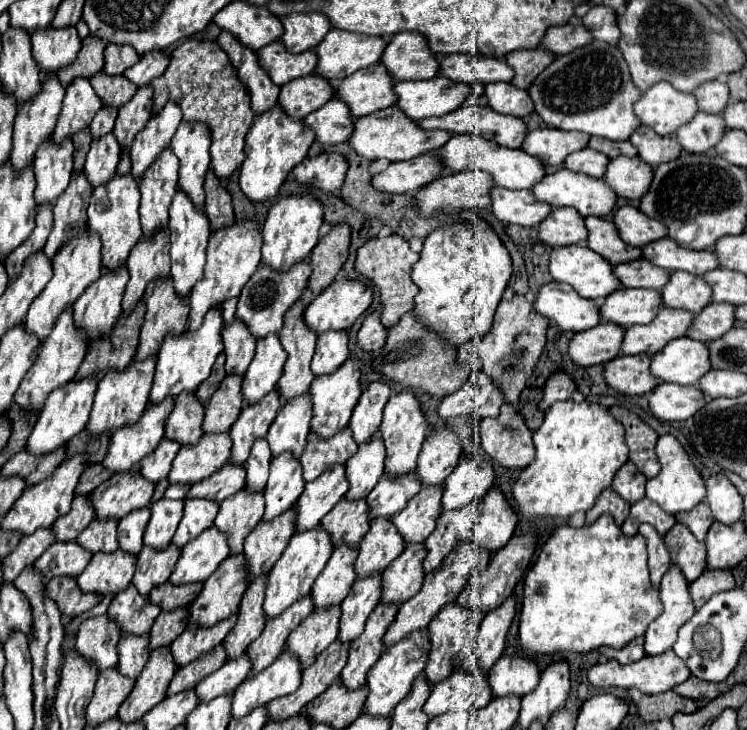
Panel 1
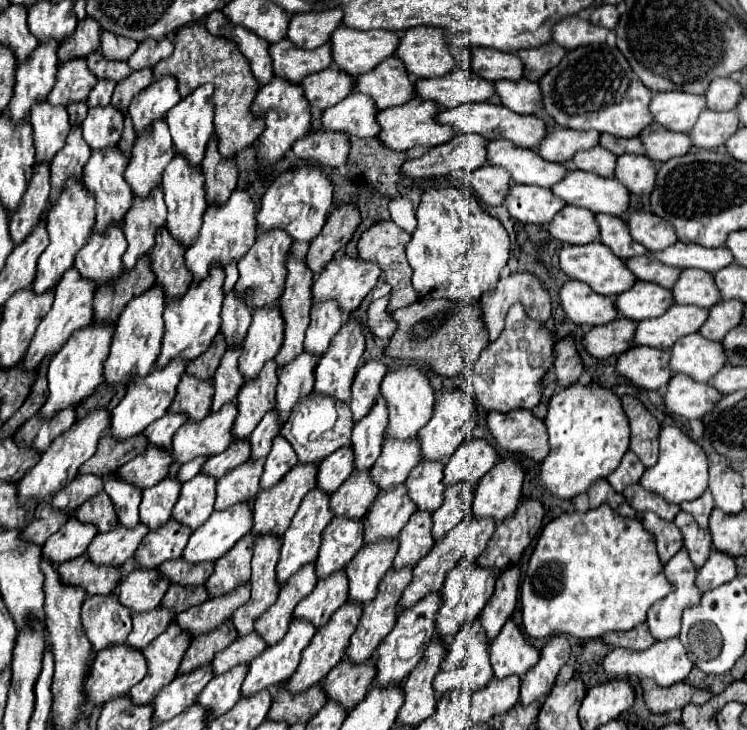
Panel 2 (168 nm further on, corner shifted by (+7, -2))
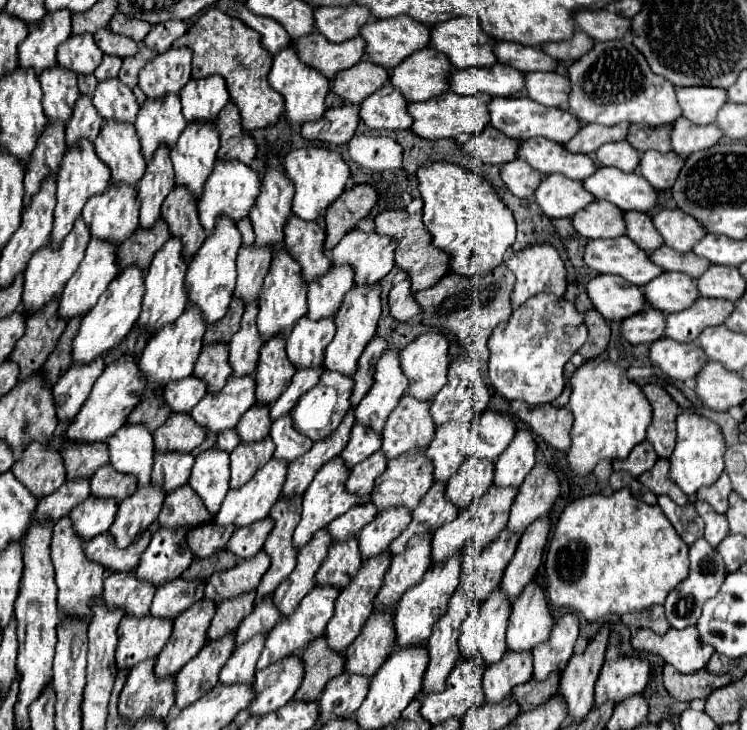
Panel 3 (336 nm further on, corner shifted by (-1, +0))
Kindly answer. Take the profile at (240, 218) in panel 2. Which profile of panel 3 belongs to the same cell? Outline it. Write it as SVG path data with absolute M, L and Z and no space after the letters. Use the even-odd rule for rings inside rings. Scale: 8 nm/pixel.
M216 161L214 171L206 181L206 191L202 191L202 199L198 199L198 215L204 229L212 231L218 215L228 215L234 221L246 217L258 197L258 187L260 187L260 177L248 165L240 161Z

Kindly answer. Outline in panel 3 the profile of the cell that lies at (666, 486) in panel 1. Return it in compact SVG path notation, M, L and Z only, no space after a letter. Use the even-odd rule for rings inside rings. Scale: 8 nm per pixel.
M684 409L678 415L678 441L670 457L670 477L690 497L700 487L712 485L720 477L720 473L724 471L724 451L726 451L726 441L720 425L710 421L708 417L694 413L692 409Z

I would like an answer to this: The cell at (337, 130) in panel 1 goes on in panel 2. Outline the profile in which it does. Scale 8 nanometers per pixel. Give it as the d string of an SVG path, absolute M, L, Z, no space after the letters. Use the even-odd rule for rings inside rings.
M350 93L346 99L322 113L322 129L340 131L354 137L378 135L376 107L368 95Z

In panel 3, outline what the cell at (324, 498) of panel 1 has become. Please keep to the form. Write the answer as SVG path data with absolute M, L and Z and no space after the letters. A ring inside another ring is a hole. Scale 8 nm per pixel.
M354 423L350 441L348 441L346 449L342 451L342 457L348 467L354 467L356 463L360 463L366 457L370 457L372 453L376 453L380 449L380 445L382 445L380 435L374 429L366 429L366 427Z

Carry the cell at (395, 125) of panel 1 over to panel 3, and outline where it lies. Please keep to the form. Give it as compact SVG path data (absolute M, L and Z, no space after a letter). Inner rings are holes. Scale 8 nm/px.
M446 91L434 99L428 99L422 103L410 103L408 111L414 117L412 131L424 139L446 139L446 137L458 137L462 133L476 135L490 123L490 111L488 111L490 101L492 101L492 97L486 93L458 95L454 91ZM470 101L480 101L480 109L476 105L472 105Z

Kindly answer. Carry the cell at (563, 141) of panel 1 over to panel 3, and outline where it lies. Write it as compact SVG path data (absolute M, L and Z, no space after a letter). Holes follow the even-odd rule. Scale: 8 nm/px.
M622 123L622 125L612 125L612 127L606 127L606 125L584 125L580 129L580 133L570 139L564 147L572 153L594 153L600 145L604 143L612 143L612 141L622 141L628 133L630 125Z

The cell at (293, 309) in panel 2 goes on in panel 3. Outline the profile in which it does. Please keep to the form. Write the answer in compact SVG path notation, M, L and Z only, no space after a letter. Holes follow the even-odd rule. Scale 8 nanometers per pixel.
M294 213L290 215L290 221L286 221L284 245L302 265L306 283L324 275L332 265L332 261L324 255L324 237L326 231L318 221L302 221L300 217L294 217Z

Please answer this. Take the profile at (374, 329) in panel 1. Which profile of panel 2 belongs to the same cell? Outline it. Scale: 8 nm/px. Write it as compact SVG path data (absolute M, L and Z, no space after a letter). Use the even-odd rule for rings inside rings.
M388 295L378 301L372 301L368 307L366 325L368 325L370 333L378 339L390 339L396 331L396 323L392 321L392 315L386 313L386 305L388 305Z

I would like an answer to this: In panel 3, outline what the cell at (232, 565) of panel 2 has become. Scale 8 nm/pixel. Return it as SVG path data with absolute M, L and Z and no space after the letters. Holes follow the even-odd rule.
M266 517L266 521L254 521L254 525L246 525L246 529L236 529L230 537L228 549L236 557L254 557L262 549L268 533L272 531L272 525L272 517Z

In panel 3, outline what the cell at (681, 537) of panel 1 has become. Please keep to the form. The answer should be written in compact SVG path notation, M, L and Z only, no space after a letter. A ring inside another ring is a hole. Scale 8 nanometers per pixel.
M698 501L696 507L698 507L698 513L702 515L702 519L706 521L704 539L706 539L712 547L718 547L718 543L730 533L730 531L728 531L726 515L714 513L714 509L710 509L710 505L706 505L706 501Z

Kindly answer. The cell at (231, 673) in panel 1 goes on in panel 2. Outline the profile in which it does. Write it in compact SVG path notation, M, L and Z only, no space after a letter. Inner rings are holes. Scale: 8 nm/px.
M254 631L250 635L238 637L230 647L220 651L212 659L214 677L224 675L224 671L230 671L238 665L248 665L254 657L258 657L262 653L262 649L266 649L266 645L264 645L262 639L258 639L258 635Z

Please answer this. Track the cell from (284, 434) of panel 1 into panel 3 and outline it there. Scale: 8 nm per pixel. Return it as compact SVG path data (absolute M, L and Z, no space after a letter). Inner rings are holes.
M300 317L292 333L286 337L286 351L296 369L322 365L324 351L332 341L334 331L334 317L326 317L322 321L310 321L310 317Z

